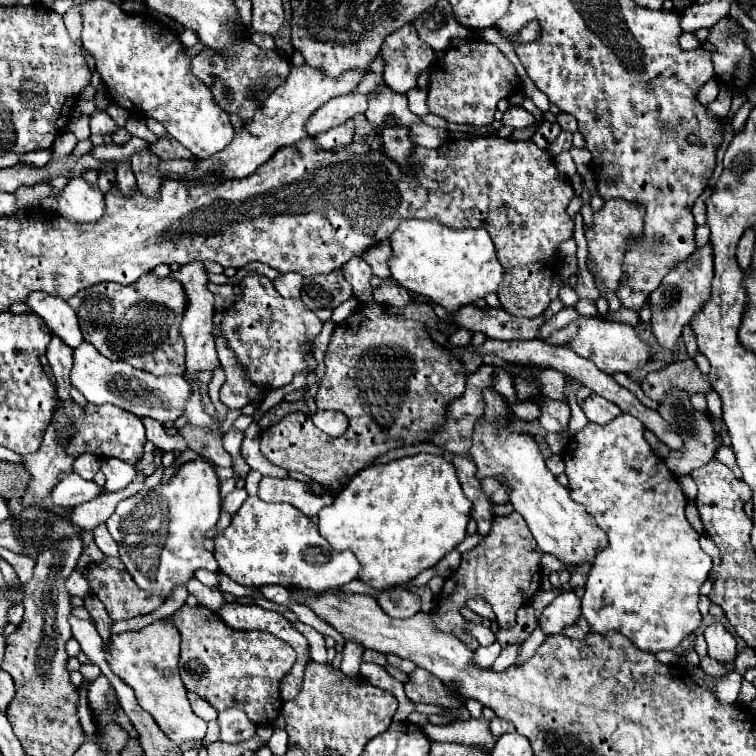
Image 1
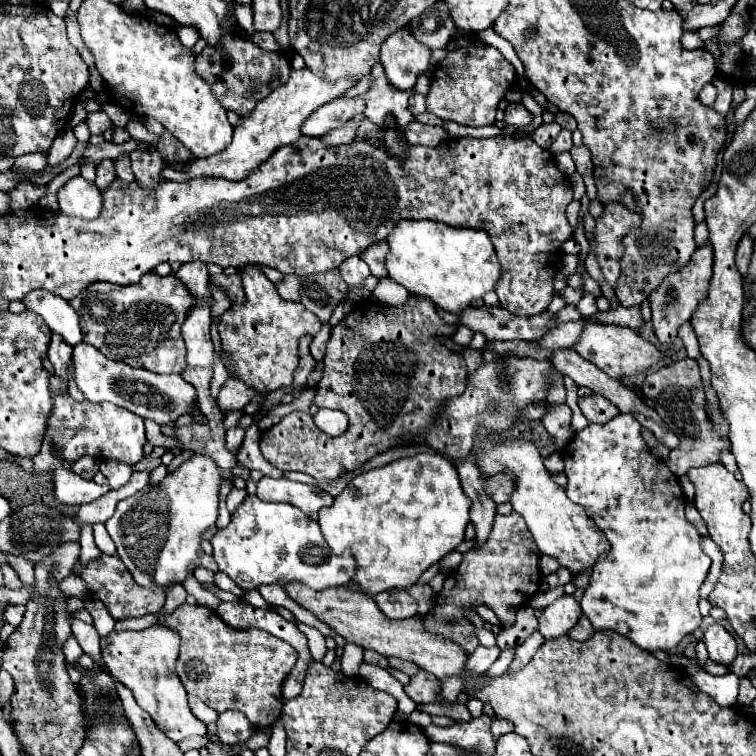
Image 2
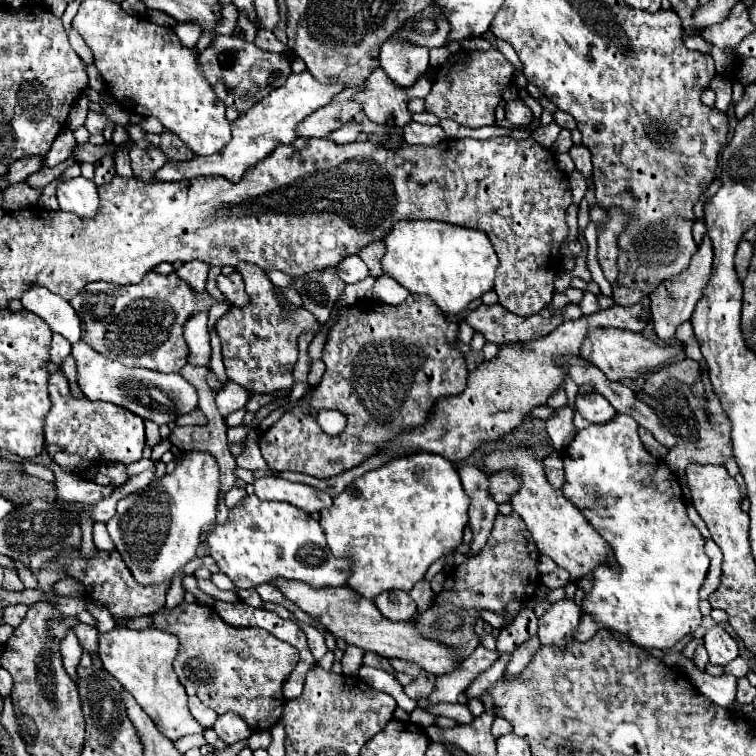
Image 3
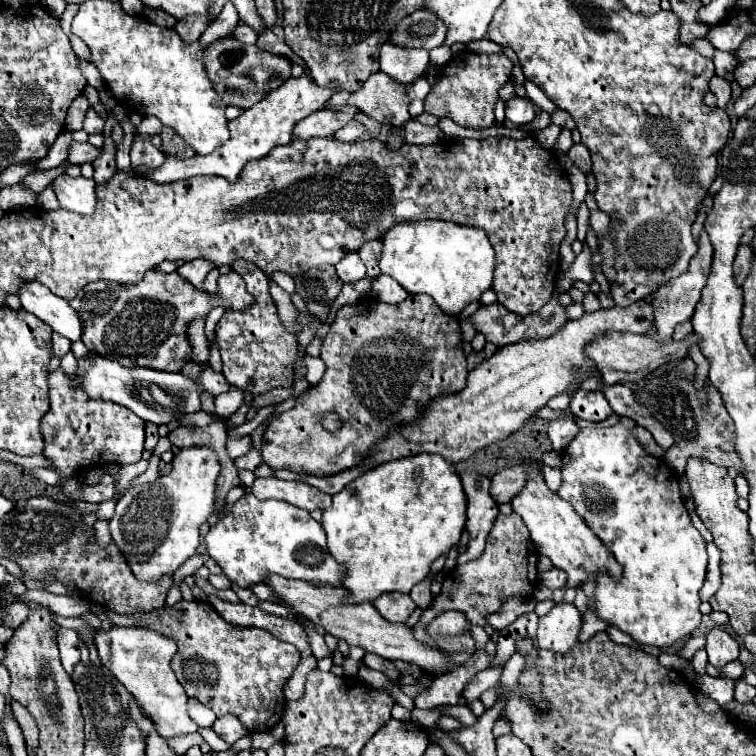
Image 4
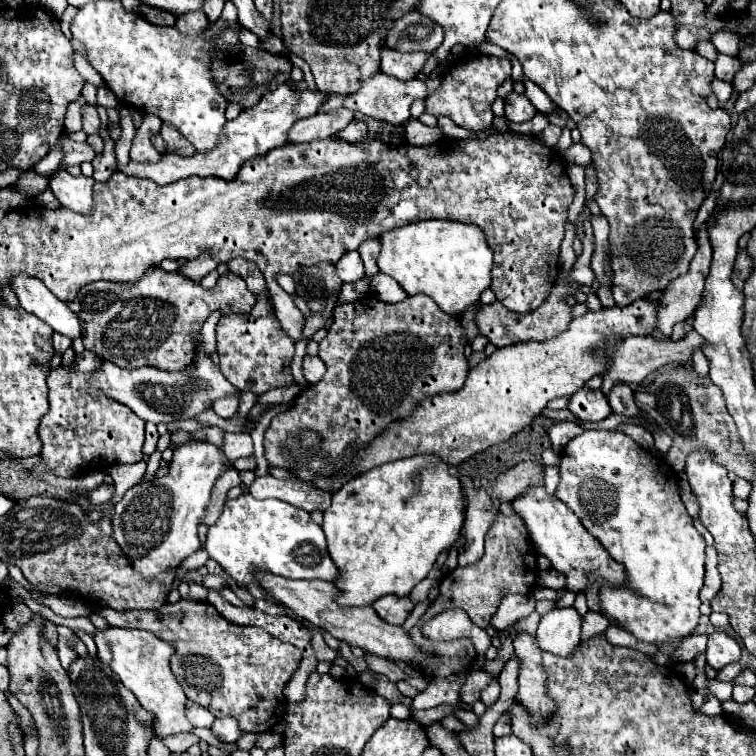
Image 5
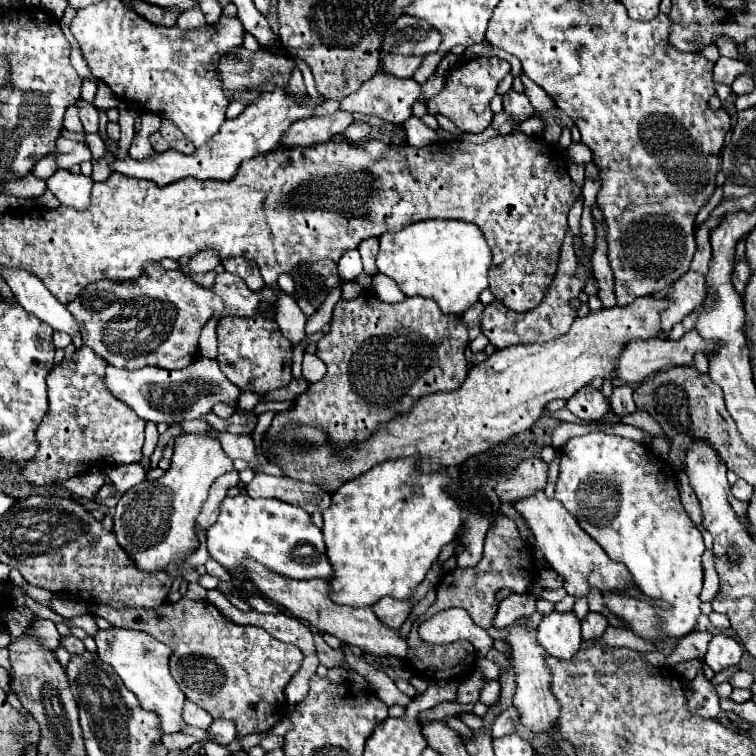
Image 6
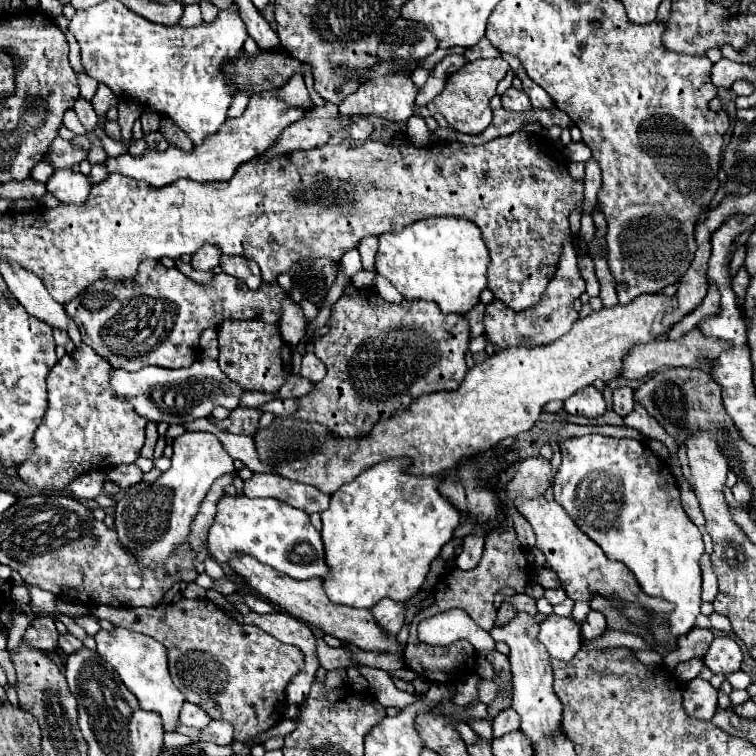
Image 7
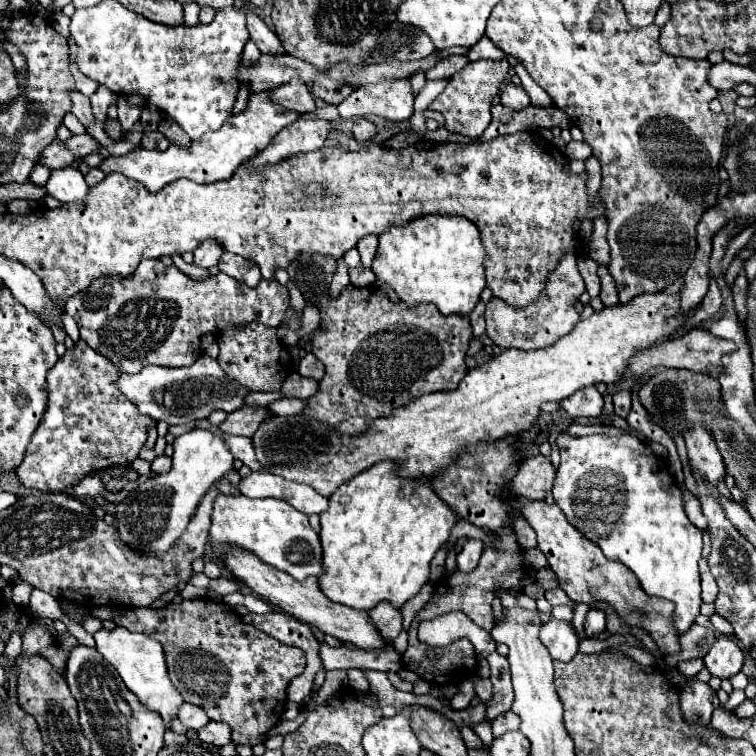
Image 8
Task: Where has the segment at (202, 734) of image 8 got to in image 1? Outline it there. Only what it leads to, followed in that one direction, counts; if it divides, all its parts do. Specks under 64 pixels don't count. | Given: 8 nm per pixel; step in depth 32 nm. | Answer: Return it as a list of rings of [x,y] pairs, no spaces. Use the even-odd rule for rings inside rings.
[[[236,708],[218,712],[218,722],[220,722],[220,740],[222,742],[244,742],[256,734],[256,724],[252,724],[252,720],[248,720],[246,712],[240,712]]]

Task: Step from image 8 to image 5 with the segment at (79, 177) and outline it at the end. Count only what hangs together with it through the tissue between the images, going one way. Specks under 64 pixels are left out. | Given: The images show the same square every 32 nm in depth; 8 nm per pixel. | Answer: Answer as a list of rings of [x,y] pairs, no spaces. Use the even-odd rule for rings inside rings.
[[[58,170],[50,180],[50,190],[58,198],[58,202],[74,212],[86,214],[92,212],[94,196],[92,196],[94,178],[86,176],[70,176],[66,170]]]

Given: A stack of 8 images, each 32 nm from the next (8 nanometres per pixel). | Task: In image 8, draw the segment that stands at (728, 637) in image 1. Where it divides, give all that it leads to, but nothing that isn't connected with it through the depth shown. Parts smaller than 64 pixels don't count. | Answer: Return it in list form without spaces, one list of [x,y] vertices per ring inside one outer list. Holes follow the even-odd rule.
[[[718,636],[708,654],[704,656],[704,664],[712,676],[730,678],[742,668],[742,650],[732,638]]]

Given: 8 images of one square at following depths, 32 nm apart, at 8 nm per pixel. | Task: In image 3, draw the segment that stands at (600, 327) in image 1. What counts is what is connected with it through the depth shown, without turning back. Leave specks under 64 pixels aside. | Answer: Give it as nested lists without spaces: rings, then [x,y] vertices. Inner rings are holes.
[[[594,328],[588,330],[582,346],[580,346],[580,356],[584,360],[590,360],[590,364],[598,366],[608,380],[628,380],[628,378],[638,378],[646,372],[650,372],[652,368],[672,360],[674,356],[678,356],[682,350],[682,346],[656,346],[652,340],[644,338],[642,334],[630,332],[630,330],[620,330],[620,328]]]

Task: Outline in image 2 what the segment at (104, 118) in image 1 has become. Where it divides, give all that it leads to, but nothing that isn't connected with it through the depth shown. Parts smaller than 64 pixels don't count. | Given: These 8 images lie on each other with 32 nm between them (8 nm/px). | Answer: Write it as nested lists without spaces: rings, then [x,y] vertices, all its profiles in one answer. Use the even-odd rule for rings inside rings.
[[[104,110],[102,112],[88,114],[88,120],[86,122],[88,122],[90,134],[104,134],[106,130],[114,130],[116,128]]]

